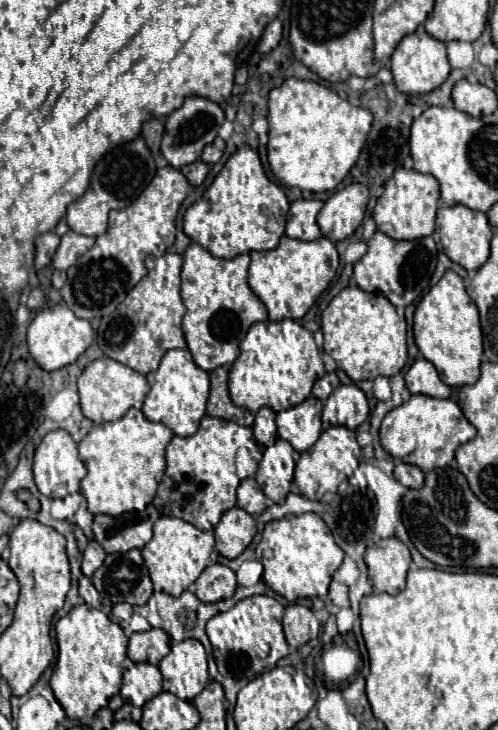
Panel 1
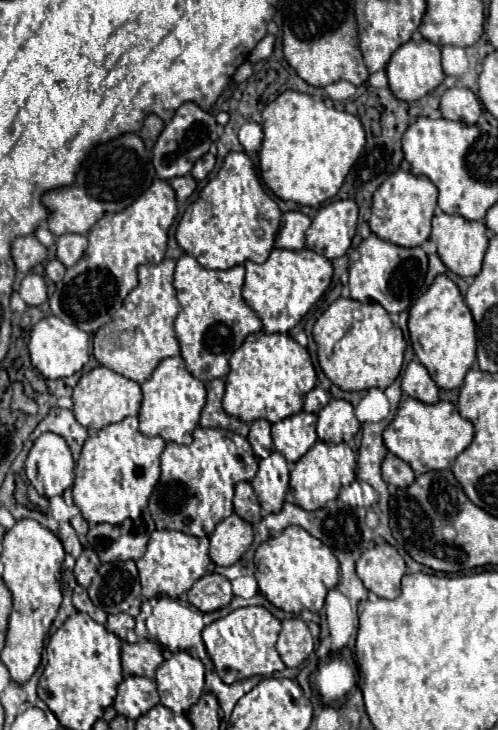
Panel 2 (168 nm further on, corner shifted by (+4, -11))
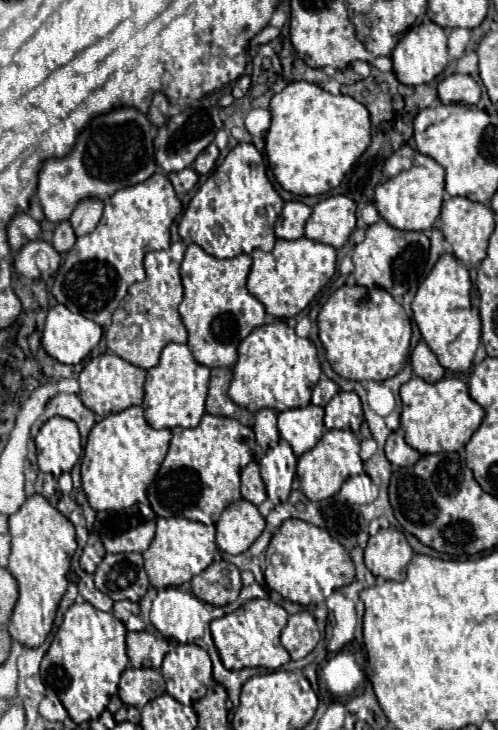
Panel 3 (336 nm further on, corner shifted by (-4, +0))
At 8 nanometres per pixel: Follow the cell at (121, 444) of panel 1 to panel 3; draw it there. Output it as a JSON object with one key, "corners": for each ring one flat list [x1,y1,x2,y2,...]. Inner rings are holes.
{"corners":[[128,407,116,415,110,415,98,421,90,435,82,457,82,489,88,497,88,503,94,511,108,511,108,509,128,509,146,499,146,491,154,481,170,443,170,429,154,429,144,419,142,407]]}

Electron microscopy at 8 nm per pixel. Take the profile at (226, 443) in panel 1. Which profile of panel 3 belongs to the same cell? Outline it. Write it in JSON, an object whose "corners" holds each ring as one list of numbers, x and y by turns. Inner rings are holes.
{"corners":[[206,413,200,425,194,429,184,429,184,427,172,429,170,449,154,483,148,489,148,501,158,517,184,517,184,519,200,521,204,525,214,525,220,513,230,503,236,503,242,497,240,495,240,471,254,459,256,459,256,439,250,427,244,427,236,419,216,417,216,415]]}

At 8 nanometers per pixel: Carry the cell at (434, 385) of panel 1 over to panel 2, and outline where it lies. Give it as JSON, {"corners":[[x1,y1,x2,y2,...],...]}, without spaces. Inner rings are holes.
{"corners":[[412,360,406,366,406,372,402,376,402,392,406,392,410,398,426,402,426,404,438,402,438,386,430,378,428,370,418,360]]}

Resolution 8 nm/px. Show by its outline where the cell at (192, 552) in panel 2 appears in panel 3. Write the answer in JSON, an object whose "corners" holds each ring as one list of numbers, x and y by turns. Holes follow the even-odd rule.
{"corners":[[170,517,170,519,158,519,156,523,156,535,150,543,150,547,142,553,144,555,144,567,150,577,152,587,180,587,188,583,192,577,202,573,214,559,216,553,216,527,204,525,198,521,190,521,184,517]]}

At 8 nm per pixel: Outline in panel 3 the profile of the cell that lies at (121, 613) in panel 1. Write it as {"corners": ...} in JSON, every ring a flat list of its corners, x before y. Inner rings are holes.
{"corners":[[116,601,116,603,114,603,114,615,116,615,122,623,126,623,130,615,138,615,138,611,140,611,138,605,132,603,132,601]]}

